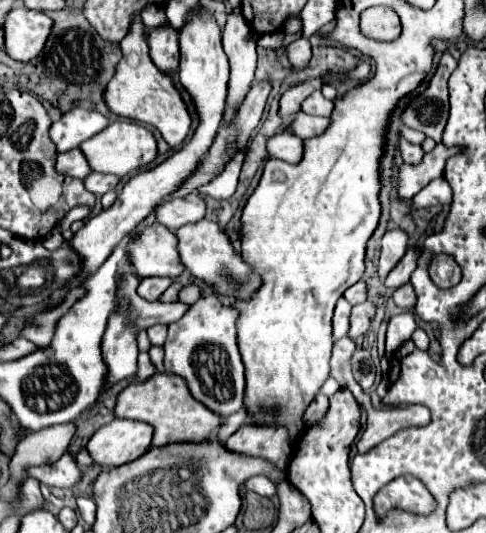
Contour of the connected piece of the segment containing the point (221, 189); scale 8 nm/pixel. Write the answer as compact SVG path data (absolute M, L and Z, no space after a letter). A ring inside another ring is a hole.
M245 150L235 152L211 182L207 182L205 186L199 186L199 194L207 194L213 200L229 200L235 194L243 158L245 158Z

